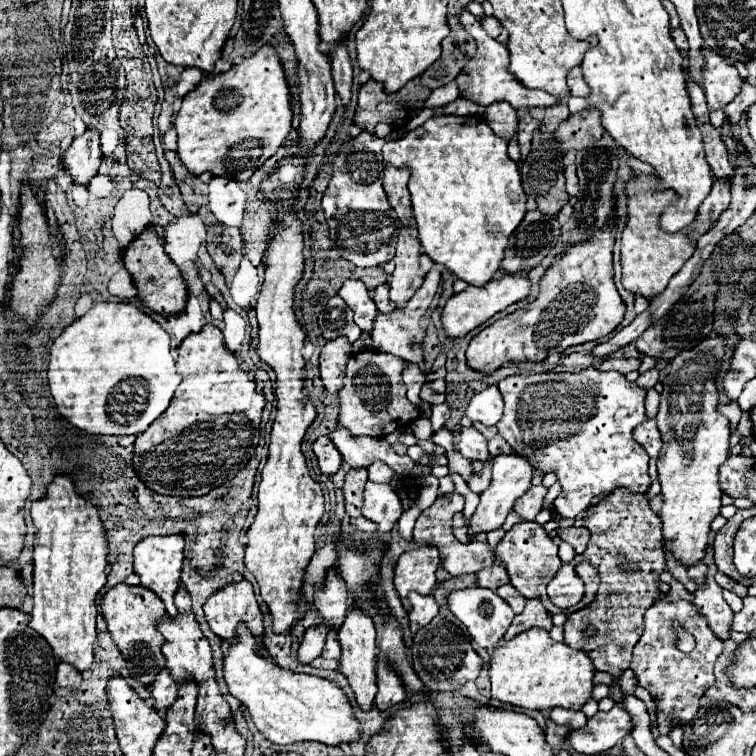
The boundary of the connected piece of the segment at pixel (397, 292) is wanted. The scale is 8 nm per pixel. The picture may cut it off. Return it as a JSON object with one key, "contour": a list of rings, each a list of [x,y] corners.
{"contour":[[[402,228],[396,244],[396,270],[390,278],[390,300],[396,304],[398,310],[406,308],[414,292],[422,284],[422,276],[418,270],[418,256],[420,256],[420,240],[412,236],[412,228]]]}

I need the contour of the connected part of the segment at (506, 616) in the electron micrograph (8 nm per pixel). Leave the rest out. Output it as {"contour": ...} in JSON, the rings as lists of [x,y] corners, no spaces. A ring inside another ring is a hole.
{"contour":[[[480,586],[478,588],[464,588],[464,590],[450,592],[448,608],[468,628],[470,636],[474,638],[474,642],[478,646],[482,646],[482,648],[494,648],[502,640],[504,632],[508,630],[508,626],[510,626],[510,622],[514,618],[512,608],[500,596],[496,596],[494,590],[480,588]]]}

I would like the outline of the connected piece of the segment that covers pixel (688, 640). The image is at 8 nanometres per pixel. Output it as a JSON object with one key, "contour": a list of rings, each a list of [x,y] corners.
{"contour":[[[674,624],[674,628],[676,628],[676,632],[678,632],[678,648],[680,648],[682,652],[690,652],[690,650],[694,648],[694,638],[692,638],[688,632],[680,630],[676,624]]]}

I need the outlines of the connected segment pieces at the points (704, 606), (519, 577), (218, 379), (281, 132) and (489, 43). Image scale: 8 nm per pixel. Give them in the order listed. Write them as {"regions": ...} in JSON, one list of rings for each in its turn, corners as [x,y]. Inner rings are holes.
{"regions":[[[[710,544],[706,546],[706,558],[702,558],[702,562],[708,566],[708,574],[706,574],[706,584],[700,584],[694,592],[694,604],[706,616],[712,632],[720,640],[726,640],[730,638],[728,632],[730,632],[734,614],[722,598],[722,588],[714,580],[714,574],[718,572],[718,568],[714,568],[714,554],[712,554]]],[[[518,522],[514,528],[510,528],[504,538],[494,548],[496,556],[502,560],[504,568],[508,570],[512,586],[524,596],[524,598],[538,598],[544,602],[544,606],[550,606],[550,598],[546,594],[546,586],[554,578],[554,574],[560,570],[562,560],[558,556],[558,546],[552,542],[552,538],[544,532],[544,528],[536,522]]],[[[206,324],[200,332],[184,338],[178,348],[176,368],[182,374],[178,392],[174,392],[170,408],[146,432],[138,434],[134,442],[134,470],[138,478],[158,494],[202,496],[232,480],[236,472],[242,470],[244,464],[254,456],[260,436],[260,416],[266,402],[264,396],[258,394],[256,382],[250,380],[250,374],[240,368],[234,352],[226,348],[222,330],[218,326]]],[[[262,46],[256,54],[242,60],[222,74],[206,74],[200,84],[182,98],[174,126],[178,134],[178,156],[192,174],[210,170],[214,176],[248,180],[286,140],[292,130],[292,94],[278,52]]],[[[462,10],[458,14],[458,20],[462,24],[462,28],[466,28],[466,32],[470,32],[470,36],[474,36],[477,42],[477,52],[474,60],[470,60],[462,72],[454,78],[454,82],[458,84],[460,96],[466,100],[472,100],[480,106],[488,106],[496,100],[504,100],[508,104],[512,104],[514,108],[530,108],[530,106],[552,106],[556,104],[556,98],[550,96],[548,92],[540,92],[540,90],[528,90],[524,88],[510,72],[508,72],[508,50],[504,44],[496,42],[494,38],[490,38],[486,34],[486,30],[482,28],[480,20],[476,16],[472,16],[468,10]]]]}

